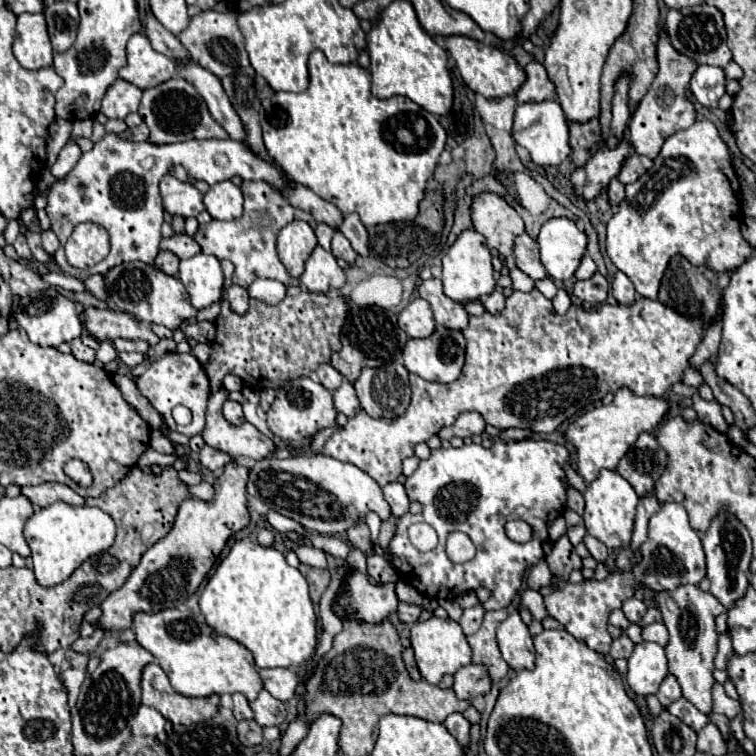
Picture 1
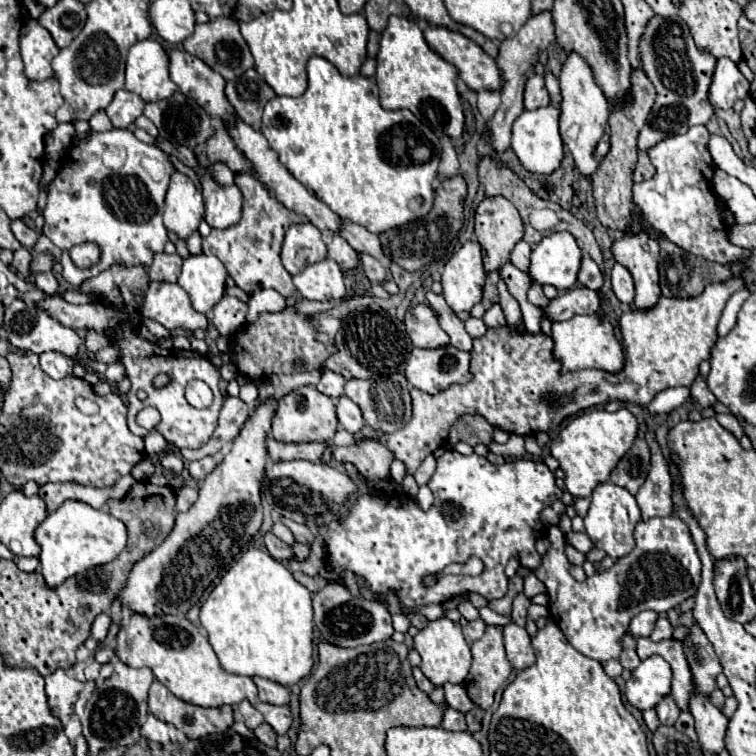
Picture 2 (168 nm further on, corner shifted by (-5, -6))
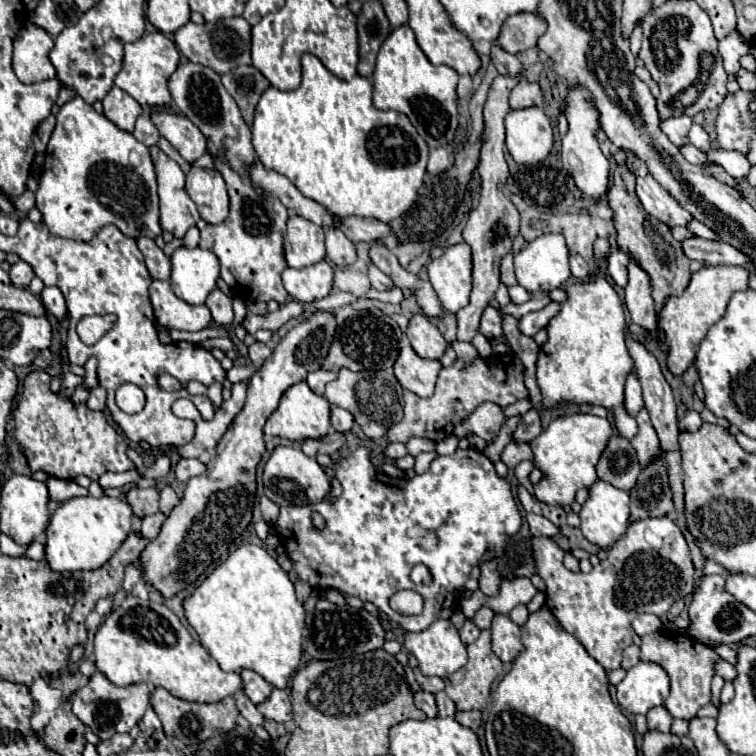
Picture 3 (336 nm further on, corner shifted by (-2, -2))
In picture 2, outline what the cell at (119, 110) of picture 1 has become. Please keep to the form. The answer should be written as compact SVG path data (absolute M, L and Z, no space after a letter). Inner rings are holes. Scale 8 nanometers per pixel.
M120 89L114 95L112 103L106 107L106 115L110 117L114 127L124 129L124 127L134 123L142 115L142 109L144 109L144 101L136 93Z

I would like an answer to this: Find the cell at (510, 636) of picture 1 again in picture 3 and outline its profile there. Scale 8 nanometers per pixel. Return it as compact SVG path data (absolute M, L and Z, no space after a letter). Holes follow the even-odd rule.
M495 615L491 621L491 647L493 653L503 661L513 661L521 653L523 645L519 639L519 625L515 625L507 615Z

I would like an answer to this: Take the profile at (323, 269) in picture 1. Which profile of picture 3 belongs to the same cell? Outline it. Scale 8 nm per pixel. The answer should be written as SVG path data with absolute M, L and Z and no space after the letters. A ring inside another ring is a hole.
M325 261L301 269L287 267L281 273L281 279L283 279L283 287L293 299L303 303L313 303L329 295L333 285L333 269Z

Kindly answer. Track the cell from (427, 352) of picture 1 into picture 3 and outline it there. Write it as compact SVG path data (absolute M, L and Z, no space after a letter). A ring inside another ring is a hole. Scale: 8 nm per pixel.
M411 345L403 347L393 365L395 377L405 391L415 393L417 397L431 397L435 389L437 375L441 371L439 361L425 361L417 357Z

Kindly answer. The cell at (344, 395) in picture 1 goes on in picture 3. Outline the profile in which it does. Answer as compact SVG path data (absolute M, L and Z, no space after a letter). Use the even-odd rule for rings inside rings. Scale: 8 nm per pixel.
M331 407L331 427L339 433L347 433L353 427L353 415L341 407Z

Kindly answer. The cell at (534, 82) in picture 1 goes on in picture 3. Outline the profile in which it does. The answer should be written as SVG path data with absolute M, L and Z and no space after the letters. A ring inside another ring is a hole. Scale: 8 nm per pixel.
M521 79L509 93L509 105L511 109L525 109L525 107L541 107L543 95L537 83L529 83L527 79Z

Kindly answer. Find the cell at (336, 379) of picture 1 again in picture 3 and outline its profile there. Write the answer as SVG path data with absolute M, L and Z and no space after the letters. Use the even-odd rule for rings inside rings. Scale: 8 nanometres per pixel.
M319 369L319 371L313 371L307 375L307 385L311 387L313 393L317 395L323 395L325 393L325 385L329 381L333 381L337 377L335 371L325 371L325 369Z

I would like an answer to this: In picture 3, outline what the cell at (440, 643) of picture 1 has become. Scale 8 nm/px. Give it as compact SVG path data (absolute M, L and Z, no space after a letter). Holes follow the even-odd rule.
M437 619L429 629L405 633L405 647L419 661L419 669L427 677L433 677L433 675L435 677L447 677L447 675L459 671L467 663L467 649L461 643L459 633L451 625L451 621L445 621L445 619Z

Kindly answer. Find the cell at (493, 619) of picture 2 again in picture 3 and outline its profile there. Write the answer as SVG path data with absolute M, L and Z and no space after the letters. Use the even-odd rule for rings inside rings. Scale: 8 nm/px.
M481 607L481 609L471 617L471 621L473 621L479 629L489 629L491 619L493 619L493 613L489 613L489 607Z

